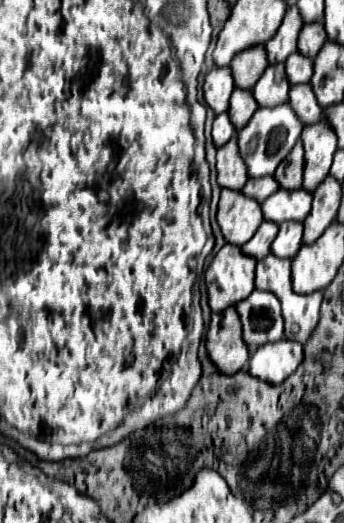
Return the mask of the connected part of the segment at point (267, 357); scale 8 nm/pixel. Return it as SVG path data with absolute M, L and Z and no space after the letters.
M288 338L276 344L264 344L248 362L248 372L270 384L280 384L286 380L302 362L304 346Z

